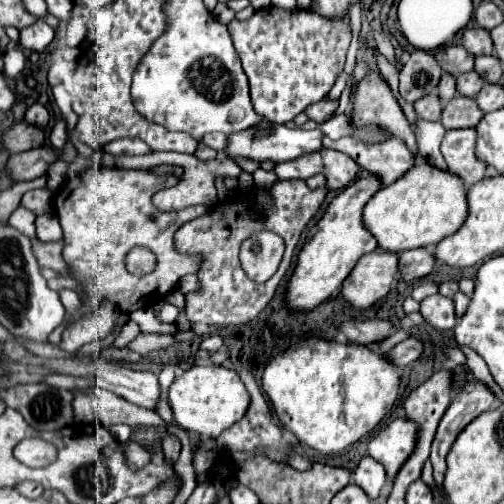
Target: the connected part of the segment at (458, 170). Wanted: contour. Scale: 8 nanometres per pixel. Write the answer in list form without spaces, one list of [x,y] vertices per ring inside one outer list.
[[[475,128],[465,130],[447,130],[441,142],[441,154],[449,166],[449,170],[463,178],[467,186],[483,180],[487,164],[477,158],[475,154]]]

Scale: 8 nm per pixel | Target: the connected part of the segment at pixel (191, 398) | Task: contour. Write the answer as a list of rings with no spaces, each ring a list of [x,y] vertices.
[[[195,364],[173,380],[169,388],[169,406],[181,428],[197,432],[201,438],[217,438],[223,430],[243,418],[249,406],[249,394],[233,370],[215,364]]]

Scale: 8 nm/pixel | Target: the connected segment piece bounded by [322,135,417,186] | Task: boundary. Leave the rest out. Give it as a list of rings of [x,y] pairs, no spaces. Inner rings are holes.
[[[324,135],[322,144],[324,148],[349,154],[367,172],[377,174],[383,180],[383,186],[393,184],[399,176],[417,164],[417,156],[399,138],[385,140],[383,144],[363,144],[355,138],[333,141]]]

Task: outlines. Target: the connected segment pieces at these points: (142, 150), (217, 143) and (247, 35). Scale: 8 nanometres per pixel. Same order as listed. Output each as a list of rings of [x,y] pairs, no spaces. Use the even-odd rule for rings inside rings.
[[[119,138],[119,140],[113,140],[109,144],[103,146],[103,152],[107,154],[149,154],[151,148],[139,140],[139,138]]]
[[[215,132],[215,134],[207,134],[207,136],[203,136],[199,142],[205,144],[205,146],[209,146],[209,148],[213,148],[213,150],[219,150],[219,148],[223,148],[223,140],[225,140],[225,138],[227,138],[225,134]]]
[[[263,8],[257,10],[249,20],[229,22],[229,32],[235,44],[235,50],[243,62],[243,70],[249,78],[251,88],[251,102],[255,112],[275,124],[287,124],[291,122],[299,112],[303,112],[309,104],[319,102],[323,96],[329,94],[329,90],[335,84],[337,74],[343,70],[345,54],[351,42],[351,28],[347,28],[343,22],[335,22],[329,18],[323,18],[309,10],[283,10],[283,8]]]

